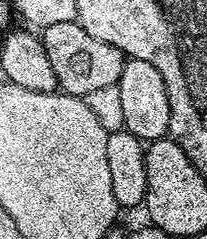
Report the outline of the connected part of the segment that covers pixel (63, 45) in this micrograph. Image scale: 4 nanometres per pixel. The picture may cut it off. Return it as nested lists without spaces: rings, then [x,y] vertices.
[[[76,21],[46,26],[42,29],[42,39],[46,46],[46,55],[50,58],[50,67],[54,69],[56,87],[61,93],[85,98],[92,91],[106,87],[115,88],[120,81],[126,59],[122,49],[110,42],[93,38]]]

